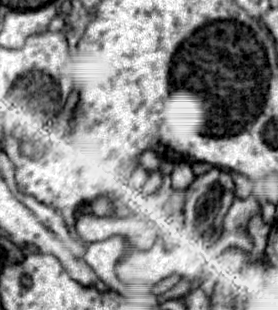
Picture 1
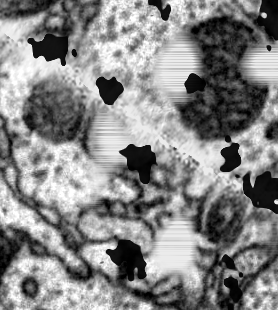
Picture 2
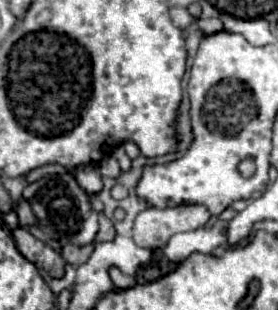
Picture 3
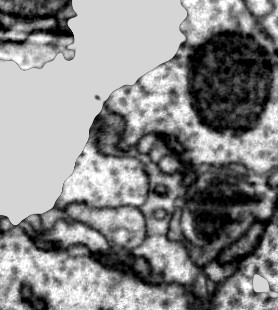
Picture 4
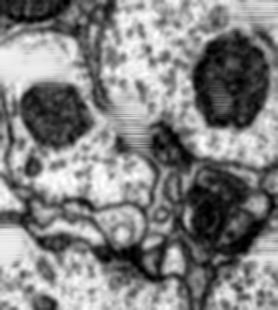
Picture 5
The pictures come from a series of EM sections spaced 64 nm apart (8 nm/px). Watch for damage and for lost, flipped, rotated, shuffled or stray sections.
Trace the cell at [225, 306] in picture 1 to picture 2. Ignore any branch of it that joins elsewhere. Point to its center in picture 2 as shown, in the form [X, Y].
[248, 263]

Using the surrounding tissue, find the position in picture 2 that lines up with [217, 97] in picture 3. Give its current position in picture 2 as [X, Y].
[71, 100]

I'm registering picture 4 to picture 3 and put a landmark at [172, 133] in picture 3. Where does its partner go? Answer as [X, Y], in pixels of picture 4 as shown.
[105, 133]

